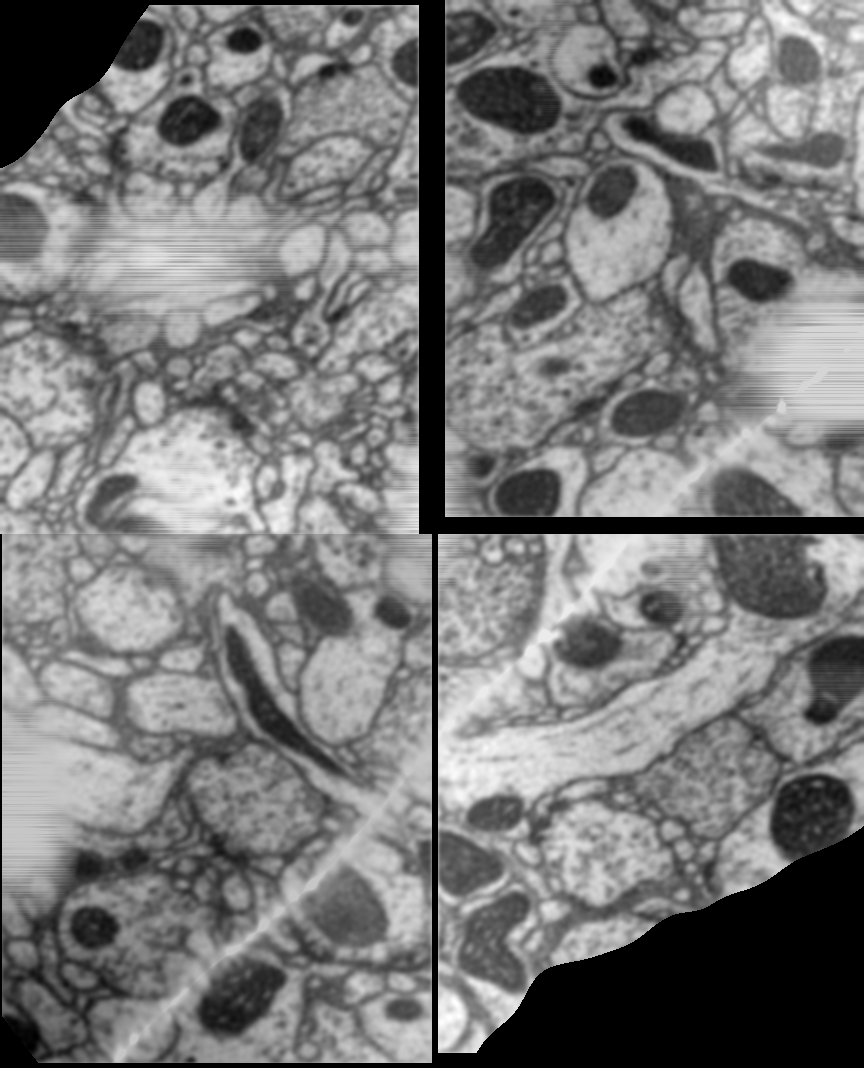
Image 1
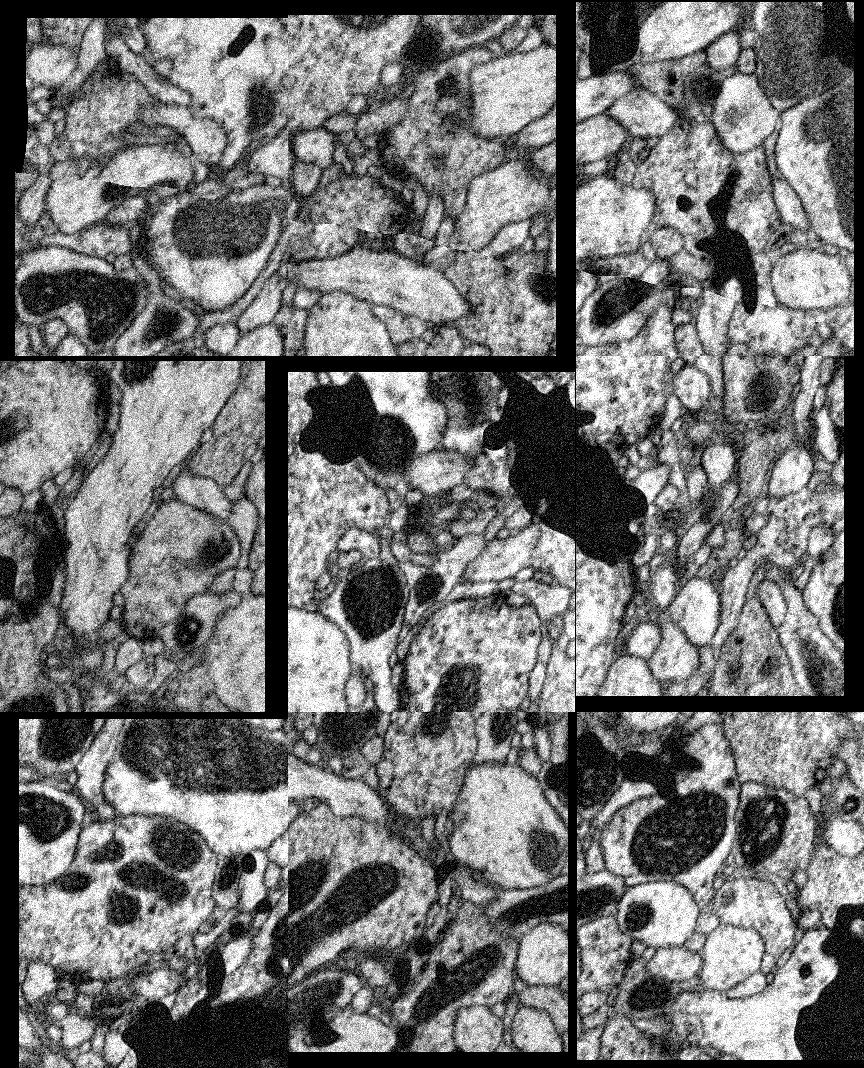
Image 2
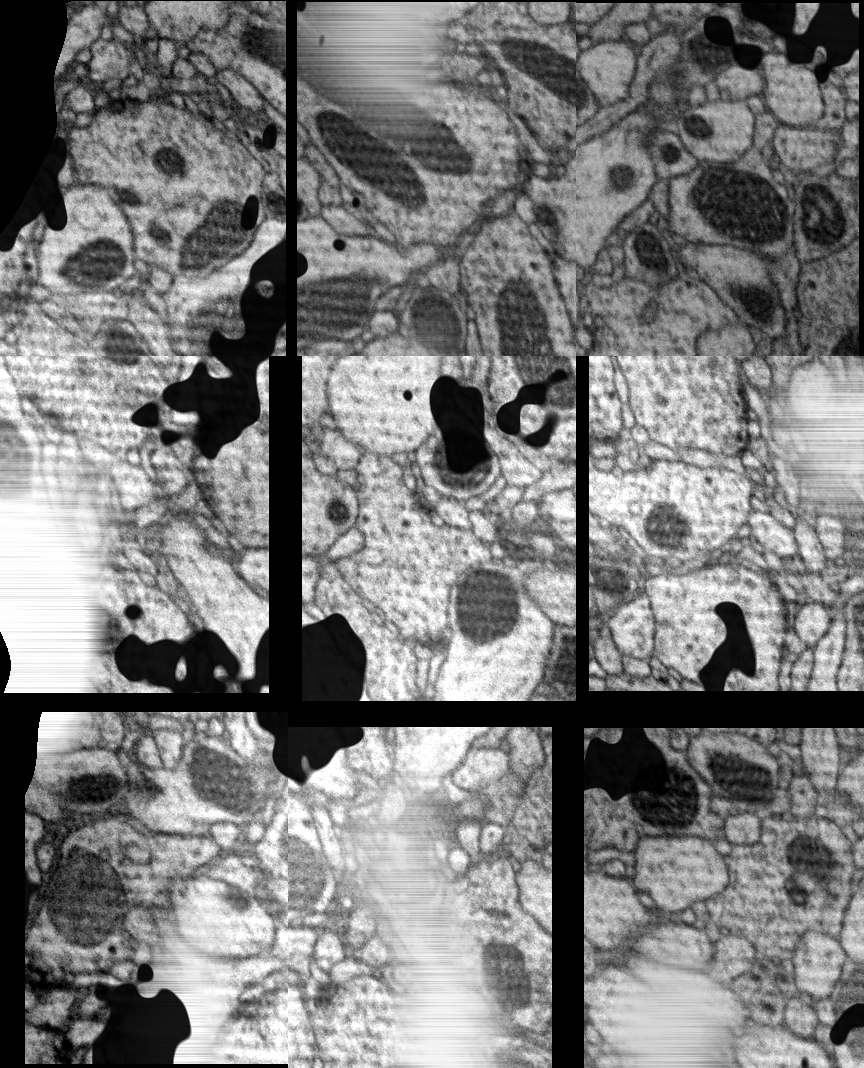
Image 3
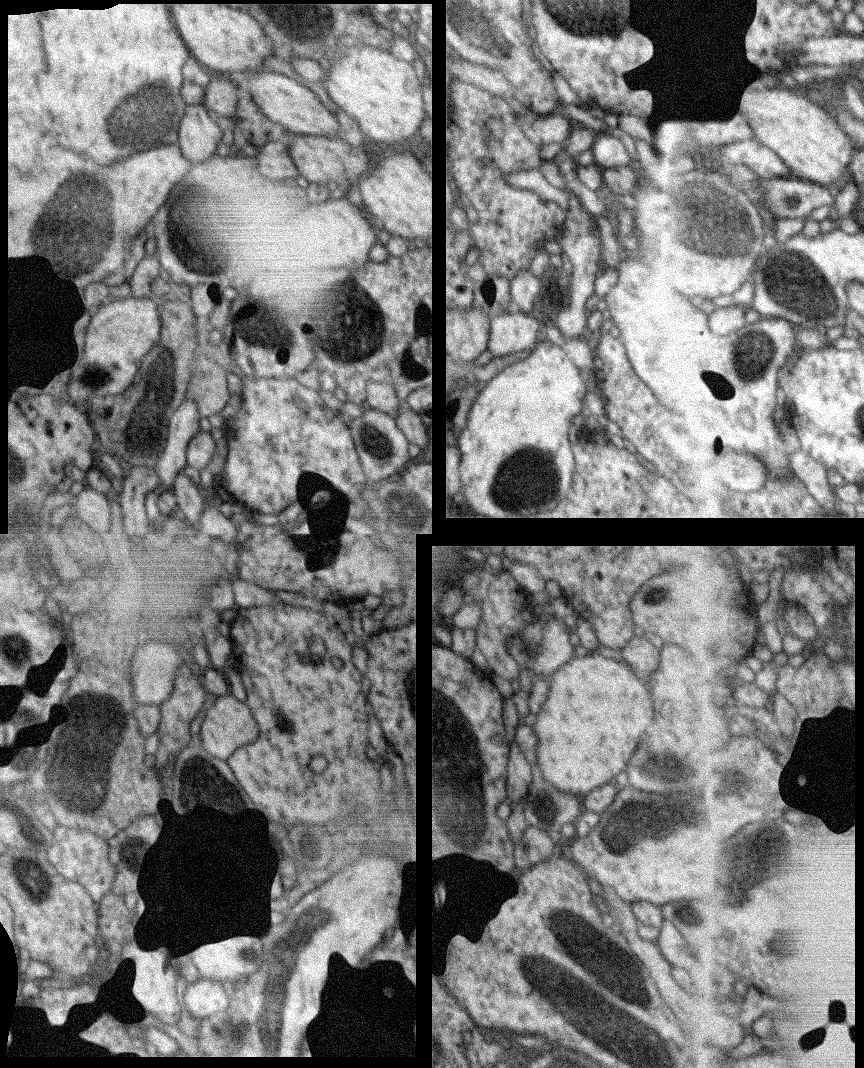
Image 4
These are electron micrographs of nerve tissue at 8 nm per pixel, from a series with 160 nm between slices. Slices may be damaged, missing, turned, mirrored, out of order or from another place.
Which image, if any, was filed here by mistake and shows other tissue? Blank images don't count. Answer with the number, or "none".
none

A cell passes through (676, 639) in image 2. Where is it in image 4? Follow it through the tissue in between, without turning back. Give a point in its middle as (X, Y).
(177, 714)

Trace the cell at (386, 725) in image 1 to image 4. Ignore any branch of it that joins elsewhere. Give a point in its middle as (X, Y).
(667, 441)

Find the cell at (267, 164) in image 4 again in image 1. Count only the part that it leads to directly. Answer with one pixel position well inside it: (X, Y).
(9, 680)

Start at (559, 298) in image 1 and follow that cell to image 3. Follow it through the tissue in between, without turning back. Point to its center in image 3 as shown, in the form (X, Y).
(575, 292)

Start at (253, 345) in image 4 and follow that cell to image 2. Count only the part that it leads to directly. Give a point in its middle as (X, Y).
(614, 311)

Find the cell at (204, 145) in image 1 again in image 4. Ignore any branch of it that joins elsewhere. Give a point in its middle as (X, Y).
(18, 640)

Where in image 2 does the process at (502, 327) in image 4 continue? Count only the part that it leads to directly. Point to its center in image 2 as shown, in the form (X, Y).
(401, 328)

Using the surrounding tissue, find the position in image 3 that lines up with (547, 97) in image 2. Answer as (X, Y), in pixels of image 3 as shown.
(622, 992)

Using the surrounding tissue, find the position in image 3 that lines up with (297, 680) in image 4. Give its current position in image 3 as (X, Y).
(692, 385)

